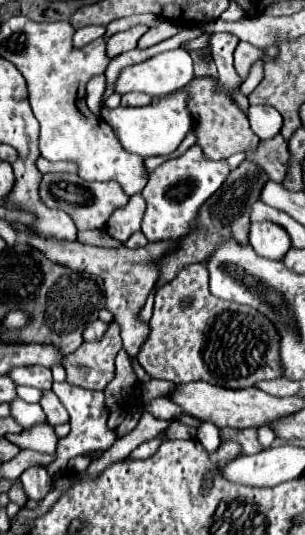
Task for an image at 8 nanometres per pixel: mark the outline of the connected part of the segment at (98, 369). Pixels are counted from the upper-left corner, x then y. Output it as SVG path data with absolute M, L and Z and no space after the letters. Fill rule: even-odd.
M112 322L102 340L84 342L76 352L68 354L64 360L68 382L82 388L104 390L104 386L114 378L114 356L120 348L120 326Z

